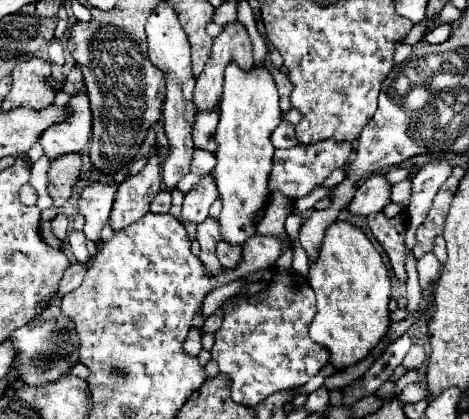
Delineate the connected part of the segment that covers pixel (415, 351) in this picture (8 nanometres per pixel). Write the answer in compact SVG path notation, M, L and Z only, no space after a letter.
M414 344L414 346L408 350L408 354L406 354L406 358L404 358L402 366L404 366L404 370L420 368L420 366L424 364L424 360L426 360L426 350L424 350L424 346Z

